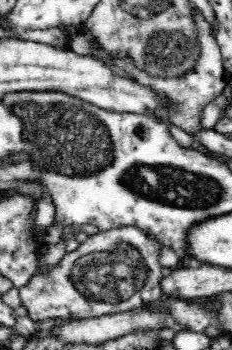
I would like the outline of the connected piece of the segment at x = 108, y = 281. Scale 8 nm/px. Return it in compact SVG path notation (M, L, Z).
M135 224L99 230L83 241L75 251L67 252L58 265L51 269L51 274L41 276L41 274L35 273L29 284L18 289L21 301L29 310L30 319L35 323L48 317L83 319L132 311L165 296L161 283L173 270L163 267L159 262L163 247L161 240Z

